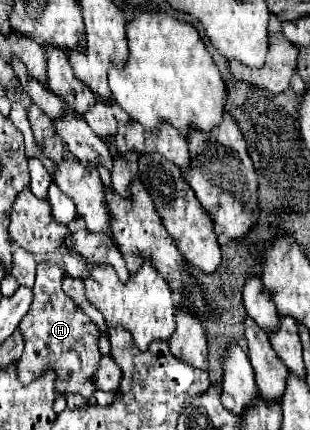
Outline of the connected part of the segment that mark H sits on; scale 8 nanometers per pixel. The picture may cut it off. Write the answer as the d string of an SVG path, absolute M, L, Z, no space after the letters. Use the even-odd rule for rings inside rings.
M39 263L33 285L33 303L19 323L19 331L25 339L25 351L17 361L17 377L23 385L29 385L33 379L41 377L43 371L53 369L57 373L57 393L71 395L77 393L89 399L97 387L93 375L99 367L99 329L97 325L77 309L77 305L63 293L61 281L65 273L59 265Z

